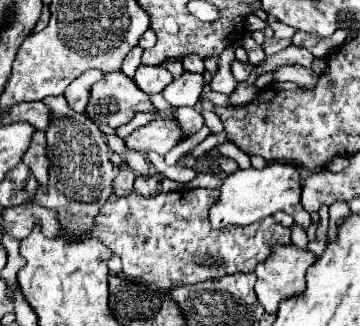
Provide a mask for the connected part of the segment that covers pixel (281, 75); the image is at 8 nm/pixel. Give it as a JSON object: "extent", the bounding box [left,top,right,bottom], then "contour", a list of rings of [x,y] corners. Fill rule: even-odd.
{"extent":[273,66,319,88],"contour":[[[281,66],[273,72],[273,78],[279,82],[285,82],[285,80],[295,82],[301,88],[311,88],[317,84],[319,74],[315,74],[311,68],[305,68],[305,66]]]}

